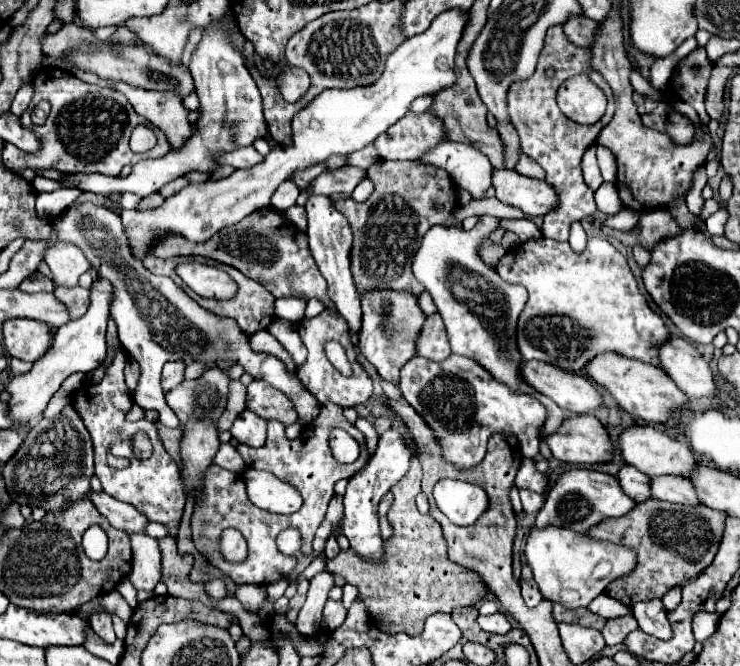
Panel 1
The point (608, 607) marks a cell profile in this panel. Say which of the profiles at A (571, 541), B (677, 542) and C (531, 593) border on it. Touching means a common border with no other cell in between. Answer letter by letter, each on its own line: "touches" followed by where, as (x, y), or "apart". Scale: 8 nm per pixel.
A: touches (594, 597)
B: touches (617, 599)
C: apart

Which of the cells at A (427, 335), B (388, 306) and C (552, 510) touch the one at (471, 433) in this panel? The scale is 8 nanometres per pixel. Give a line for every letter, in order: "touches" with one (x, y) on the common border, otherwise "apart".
A: touches (434, 360)
B: touches (402, 367)
C: apart

